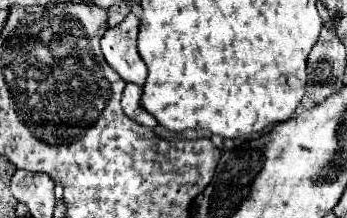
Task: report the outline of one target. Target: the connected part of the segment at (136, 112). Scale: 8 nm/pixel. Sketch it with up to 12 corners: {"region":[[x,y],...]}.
{"region":[[127,83],[123,91],[123,111],[137,123],[155,127],[151,113],[143,111],[143,89]]}

